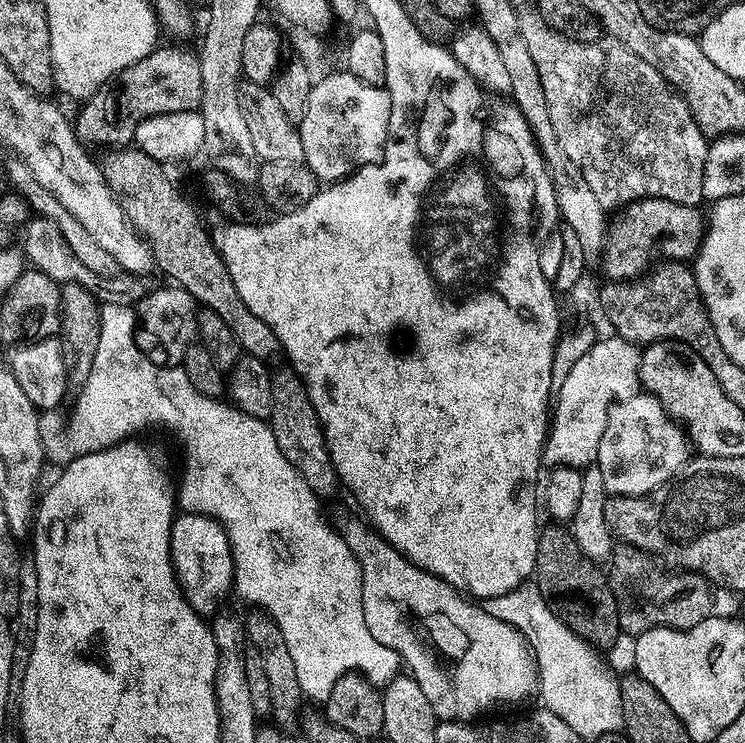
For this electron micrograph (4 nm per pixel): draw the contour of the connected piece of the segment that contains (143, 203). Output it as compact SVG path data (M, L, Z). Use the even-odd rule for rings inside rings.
M120 146L109 152L112 153L102 160L104 177L128 221L148 243L155 267L161 268L172 279L169 281L190 293L197 305L214 310L226 326L234 330L234 338L238 338L247 355L271 361L271 356L278 352L274 330L270 330L258 314L250 314L250 306L242 302L234 278L230 278L230 270L226 270L217 241L204 229L191 202L172 185L171 178L164 173L165 165L135 146Z

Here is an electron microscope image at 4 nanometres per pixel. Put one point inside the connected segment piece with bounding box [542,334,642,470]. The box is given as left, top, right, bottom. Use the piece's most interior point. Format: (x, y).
(610, 371)

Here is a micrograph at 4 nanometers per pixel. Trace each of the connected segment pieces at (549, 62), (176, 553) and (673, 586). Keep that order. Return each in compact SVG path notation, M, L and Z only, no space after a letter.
M536 10L528 13L525 11L521 15L520 29L522 30L522 38L526 38L526 46L530 49L530 58L534 58L534 66L538 66L538 76L542 78L542 92L546 94L546 108L550 110L550 122L554 125L554 134L558 134L558 142L561 143L562 150L569 153L570 162L574 162L574 166L578 166L578 170L582 170L582 178L586 178L590 190L594 190L594 195L598 197L598 202L602 202L604 209L616 210L634 200L640 200L643 196L657 196L658 198L666 198L670 202L693 206L699 205L704 200L702 170L706 166L709 137L705 136L702 129L699 128L698 122L692 117L692 112L688 109L683 97L668 84L666 78L658 70L650 66L645 59L634 54L618 38L605 35L594 42L578 42L566 38L563 32L555 32Z
M193 512L177 515L172 522L170 534L172 547L172 568L176 571L176 580L184 591L186 602L199 616L212 618L221 611L224 599L234 588L232 571L232 551L228 535L218 520L211 520L208 516L199 516Z
M613 543L610 583L618 606L621 633L629 632L629 637L635 638L651 628L689 628L713 615L713 589L706 577L687 570L659 572L652 564L655 564L653 557L633 544Z

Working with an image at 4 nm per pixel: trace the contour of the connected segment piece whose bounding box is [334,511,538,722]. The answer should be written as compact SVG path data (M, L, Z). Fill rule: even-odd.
M353 512L342 513L334 520L334 527L360 563L362 618L366 618L366 630L382 646L390 646L400 655L407 671L422 686L422 694L426 694L437 721L472 722L495 704L516 704L537 691L536 657L520 629L494 618L494 614L486 614L475 599L410 562L363 515Z

